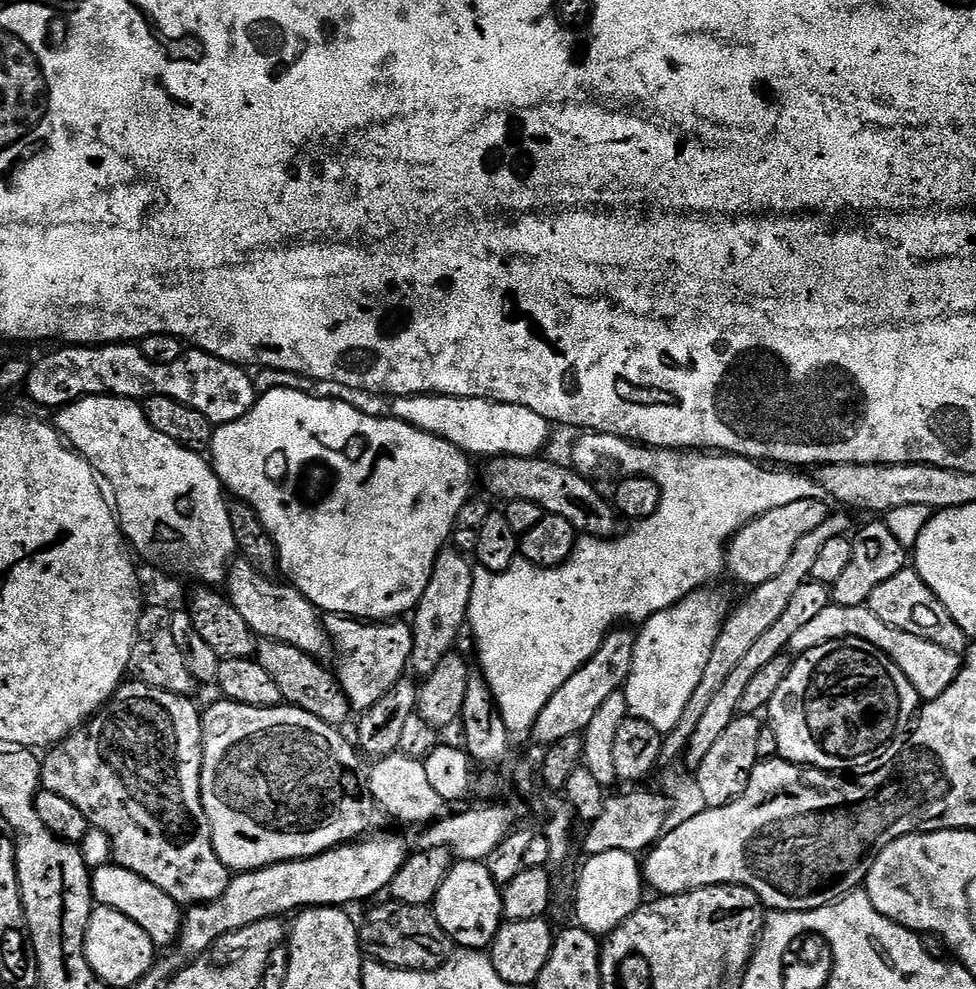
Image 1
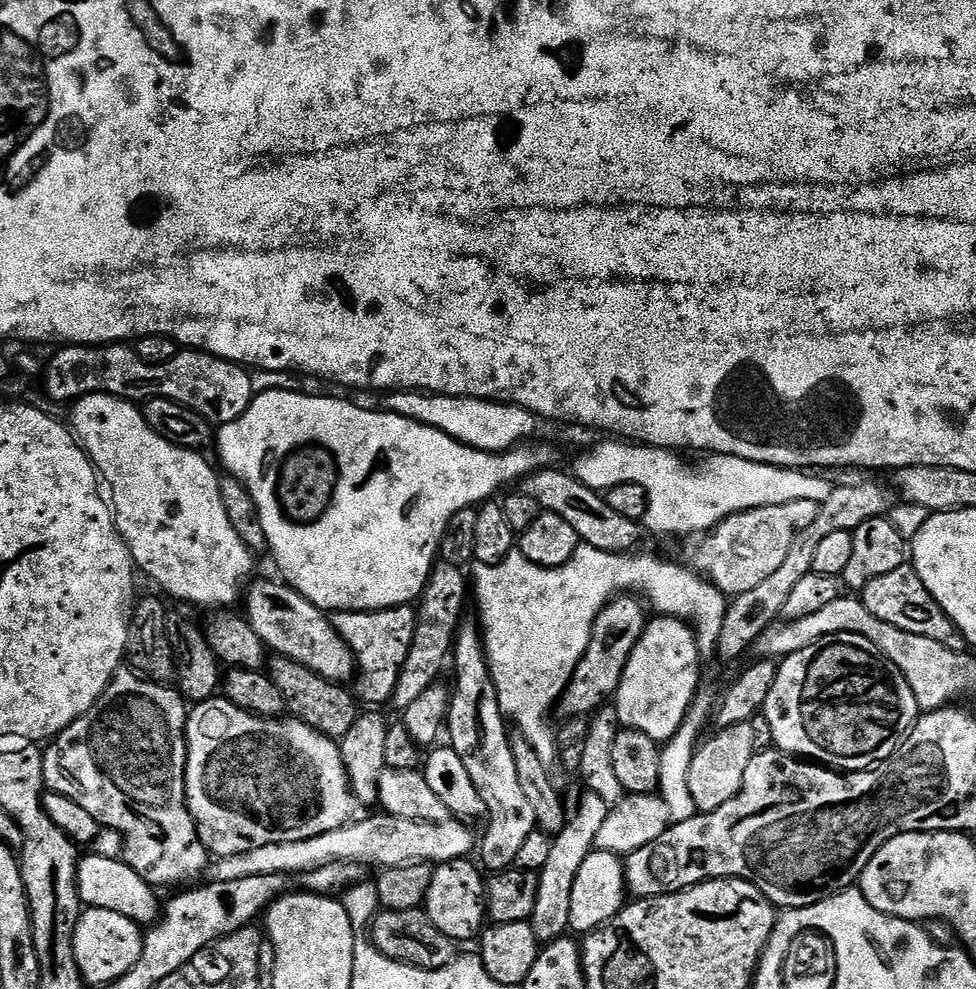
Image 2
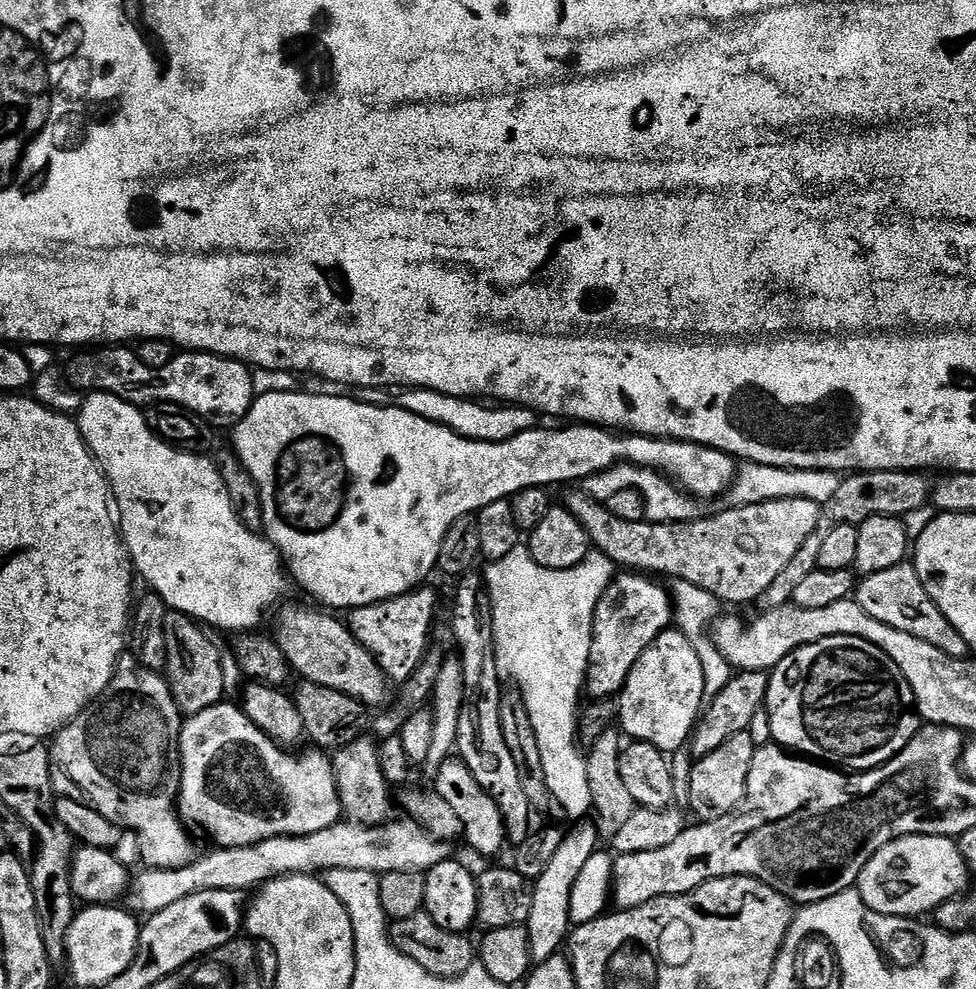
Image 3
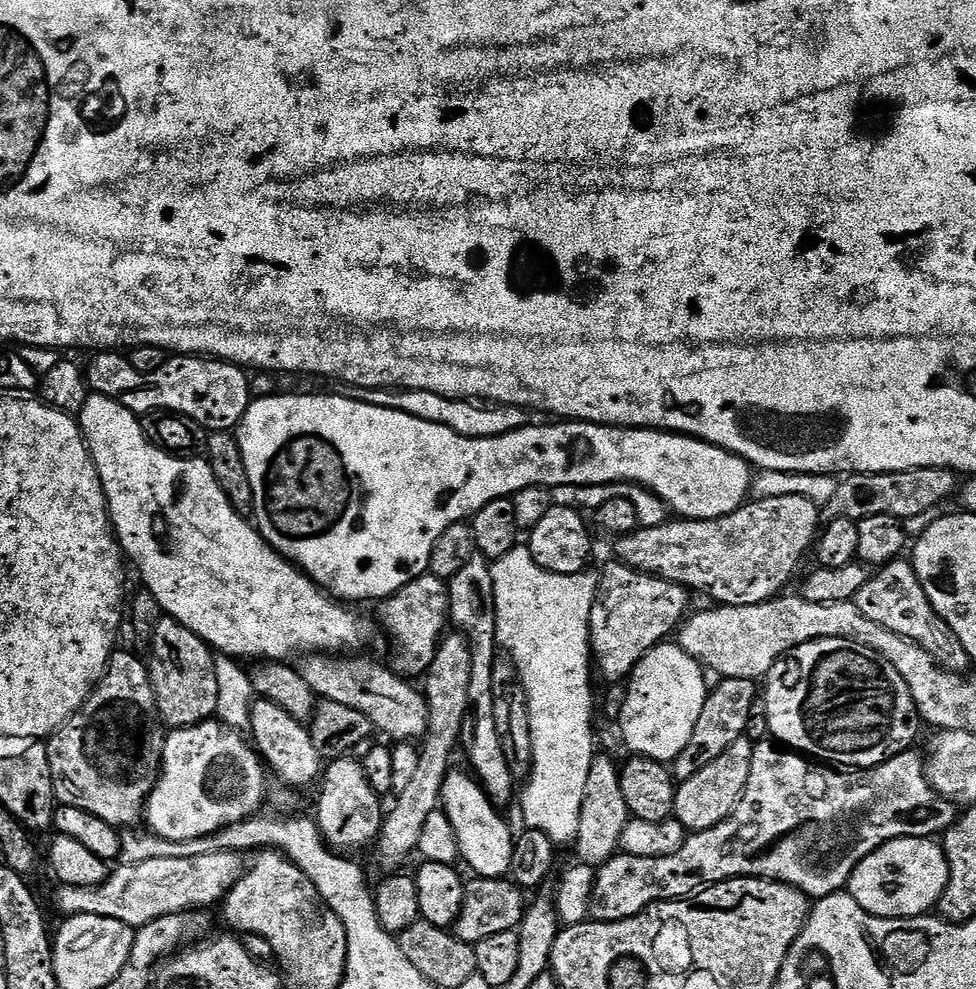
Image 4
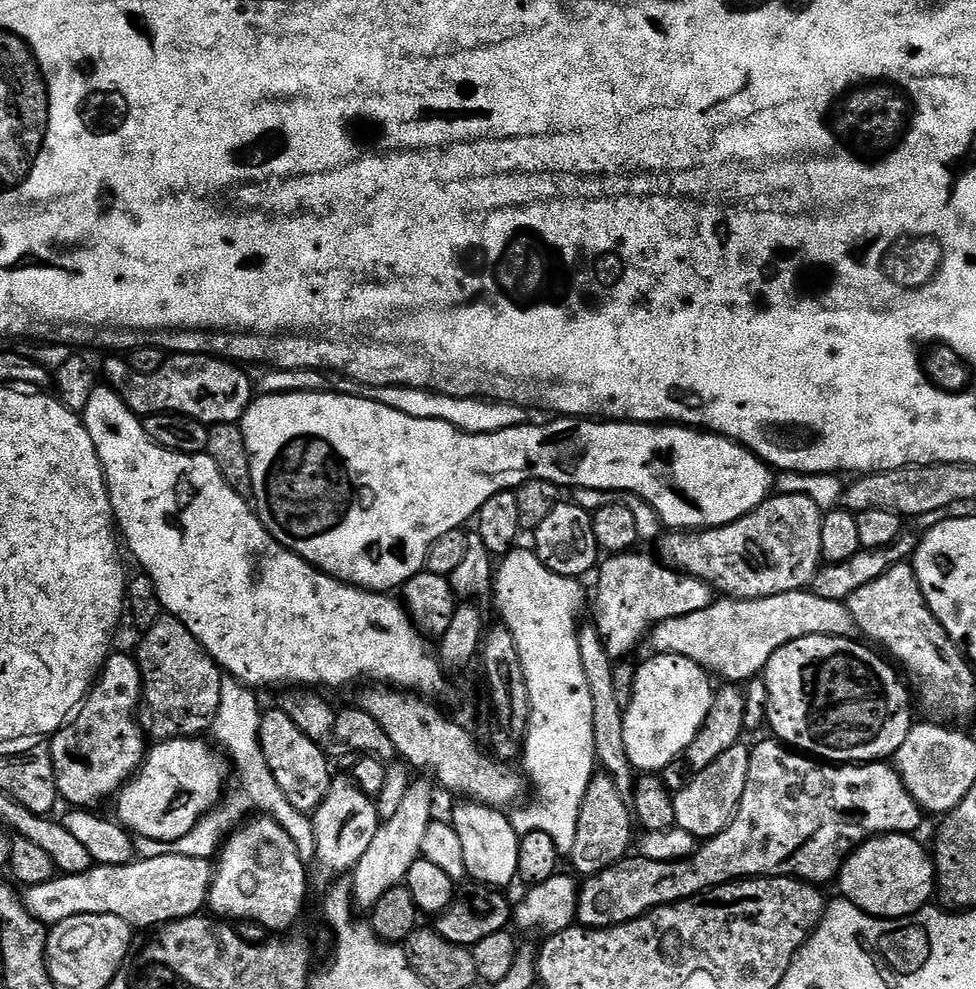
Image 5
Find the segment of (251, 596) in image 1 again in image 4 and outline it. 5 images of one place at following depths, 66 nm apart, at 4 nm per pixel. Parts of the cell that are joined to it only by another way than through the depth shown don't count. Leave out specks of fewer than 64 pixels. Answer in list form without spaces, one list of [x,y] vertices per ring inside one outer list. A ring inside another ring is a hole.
[[[308,654],[299,661],[298,667],[302,678],[306,678],[306,686],[310,686],[320,700],[339,702],[350,706],[350,710],[358,710],[358,714],[366,714],[373,729],[377,733],[385,732],[389,741],[419,741],[428,730],[425,693],[419,687],[411,688],[408,685],[411,683],[389,665],[388,669],[364,655],[368,654]]]

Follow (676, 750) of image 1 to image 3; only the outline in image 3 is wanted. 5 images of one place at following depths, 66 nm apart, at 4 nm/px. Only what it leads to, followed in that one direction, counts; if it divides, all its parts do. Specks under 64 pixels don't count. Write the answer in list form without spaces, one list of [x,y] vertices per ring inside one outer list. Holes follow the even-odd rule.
[[[882,470],[881,472],[862,472],[848,474],[843,477],[834,490],[834,495],[830,497],[830,502],[822,505],[818,526],[814,526],[814,534],[802,542],[802,546],[796,548],[794,558],[786,565],[786,570],[766,586],[766,590],[761,594],[758,601],[761,609],[782,608],[786,604],[792,603],[794,589],[804,581],[806,574],[816,571],[818,562],[818,549],[822,547],[822,541],[826,539],[826,534],[834,530],[834,526],[843,524],[855,524],[859,526],[866,522],[866,518],[875,516],[899,516],[903,518],[910,514],[910,510],[918,510],[929,503],[933,481],[927,480],[925,473],[920,470],[909,470],[906,472],[895,472],[894,470]]]

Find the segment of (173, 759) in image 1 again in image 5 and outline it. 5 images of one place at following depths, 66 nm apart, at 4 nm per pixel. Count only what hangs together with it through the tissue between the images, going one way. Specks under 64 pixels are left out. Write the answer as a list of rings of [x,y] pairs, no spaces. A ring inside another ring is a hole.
[[[113,651],[74,719],[51,737],[52,765],[61,801],[69,800],[69,805],[88,810],[107,796],[115,797],[131,781],[146,755],[146,736],[134,719],[141,704],[140,668],[135,655]]]

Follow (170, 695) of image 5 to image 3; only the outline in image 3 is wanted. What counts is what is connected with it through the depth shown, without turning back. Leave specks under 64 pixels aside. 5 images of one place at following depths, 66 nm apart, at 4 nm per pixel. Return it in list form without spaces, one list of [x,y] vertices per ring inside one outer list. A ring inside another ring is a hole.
[[[169,611],[164,616],[164,641],[166,642],[166,662],[164,663],[163,671],[166,673],[166,679],[168,681],[168,688],[172,691],[172,697],[176,699],[176,704],[180,708],[181,713],[187,714],[188,716],[193,716],[198,714],[202,710],[206,710],[210,706],[221,703],[225,699],[226,693],[224,691],[224,683],[222,682],[222,662],[220,661],[222,652],[221,649],[216,649],[216,644],[207,636],[209,633],[205,631],[203,627],[197,621],[191,620],[184,612],[174,612]]]

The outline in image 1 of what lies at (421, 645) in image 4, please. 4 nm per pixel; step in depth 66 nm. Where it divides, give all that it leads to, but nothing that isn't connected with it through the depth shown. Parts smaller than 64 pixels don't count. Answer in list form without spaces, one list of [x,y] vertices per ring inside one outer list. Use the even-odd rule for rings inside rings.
[[[332,618],[329,620],[332,621],[329,623],[327,621],[326,632],[334,645],[334,652],[336,648],[336,664],[334,663],[336,681],[342,686],[349,705],[357,713],[362,713],[370,706],[374,706],[374,702],[378,702],[378,698],[382,698],[382,694],[390,691],[393,685],[409,671],[412,629],[404,622],[361,622],[355,618]]]

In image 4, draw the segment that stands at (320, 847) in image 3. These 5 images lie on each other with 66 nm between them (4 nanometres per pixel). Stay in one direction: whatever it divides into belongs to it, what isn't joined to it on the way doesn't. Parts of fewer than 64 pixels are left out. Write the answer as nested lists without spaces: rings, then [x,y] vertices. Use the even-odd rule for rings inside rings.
[[[211,852],[210,854],[198,854],[194,858],[166,858],[165,856],[159,856],[153,860],[146,860],[143,858],[137,859],[137,864],[124,864],[121,868],[113,867],[108,873],[108,877],[103,880],[98,886],[91,888],[90,886],[70,886],[69,884],[60,884],[57,887],[56,892],[56,908],[61,912],[61,917],[67,918],[69,916],[81,916],[82,914],[98,914],[102,918],[114,918],[115,920],[121,920],[123,924],[128,924],[132,929],[141,928],[146,926],[150,922],[154,922],[154,918],[162,918],[166,914],[174,914],[175,912],[186,912],[189,910],[198,910],[203,906],[208,906],[204,904],[212,904],[215,902],[223,901],[224,897],[227,895],[229,889],[237,884],[241,876],[244,875],[246,871],[245,861],[242,860],[241,853],[239,852]]]

